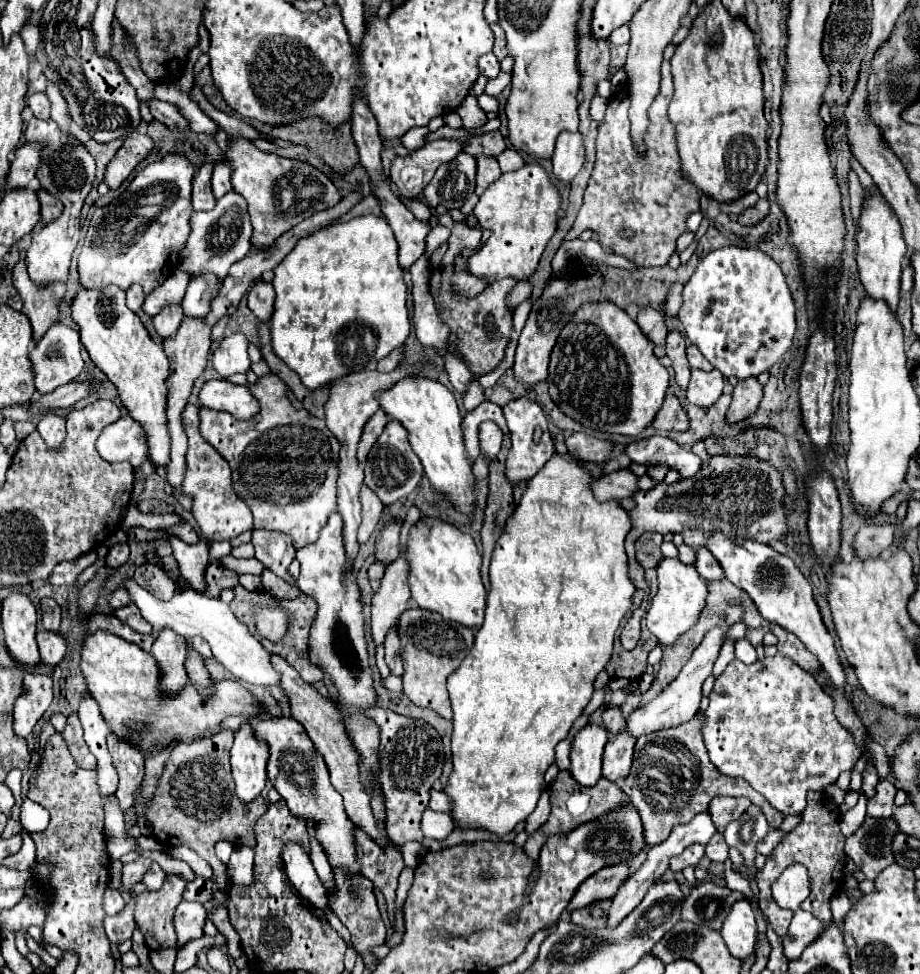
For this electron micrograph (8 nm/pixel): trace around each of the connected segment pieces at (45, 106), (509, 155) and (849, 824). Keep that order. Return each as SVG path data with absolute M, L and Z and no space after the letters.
M34 93L28 99L28 107L32 109L34 117L38 117L38 119L50 119L50 101L48 101L46 93Z
M504 149L498 157L498 163L500 163L500 169L502 169L502 173L508 173L508 171L516 171L516 169L520 169L522 165L524 165L524 159L522 159L522 155L516 151L516 149Z
M861 790L856 806L841 815L839 825L842 833L844 833L846 837L852 835L852 833L854 833L854 831L856 831L864 821L867 801L868 799L866 795L864 795L864 792Z

